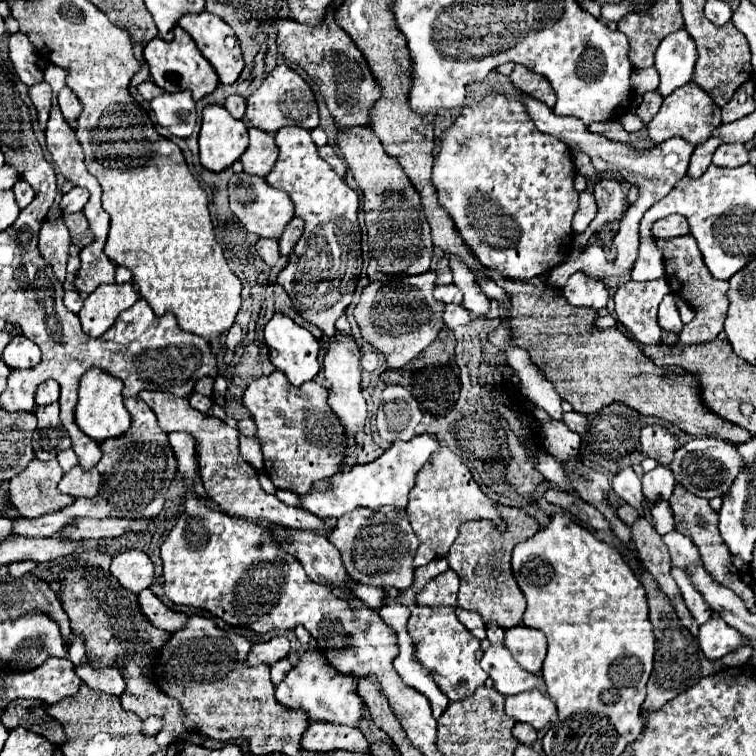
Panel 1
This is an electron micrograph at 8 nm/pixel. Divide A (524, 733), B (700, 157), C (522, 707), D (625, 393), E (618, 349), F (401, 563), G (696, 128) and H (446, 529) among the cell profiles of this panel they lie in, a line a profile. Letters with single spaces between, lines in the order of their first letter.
A
B
C
D E
F
G
H

